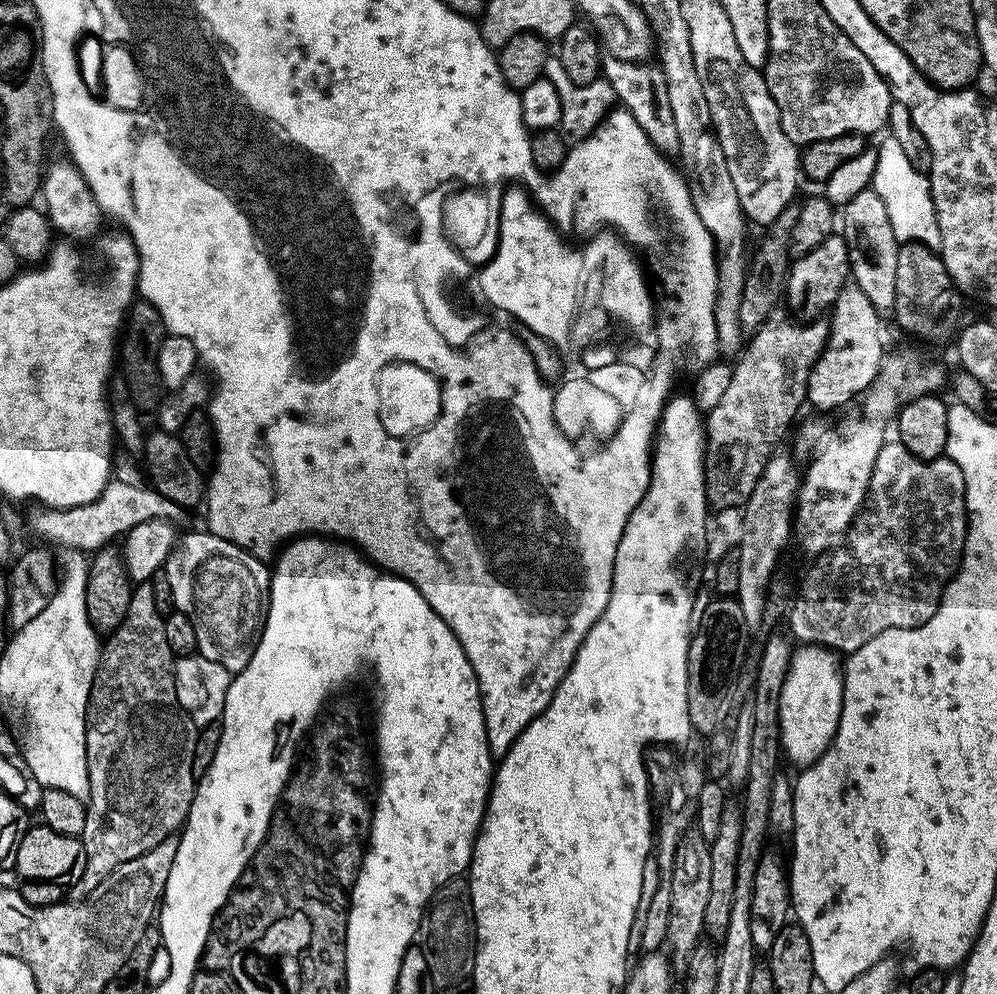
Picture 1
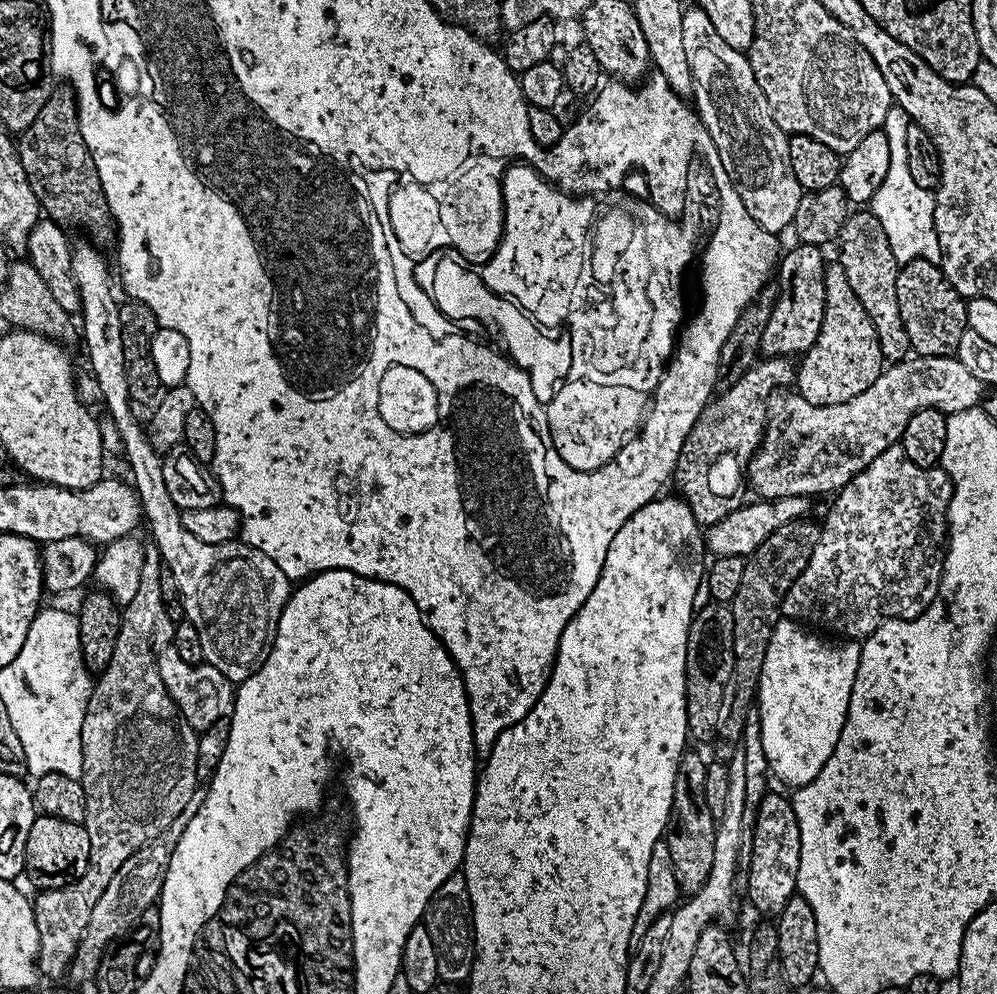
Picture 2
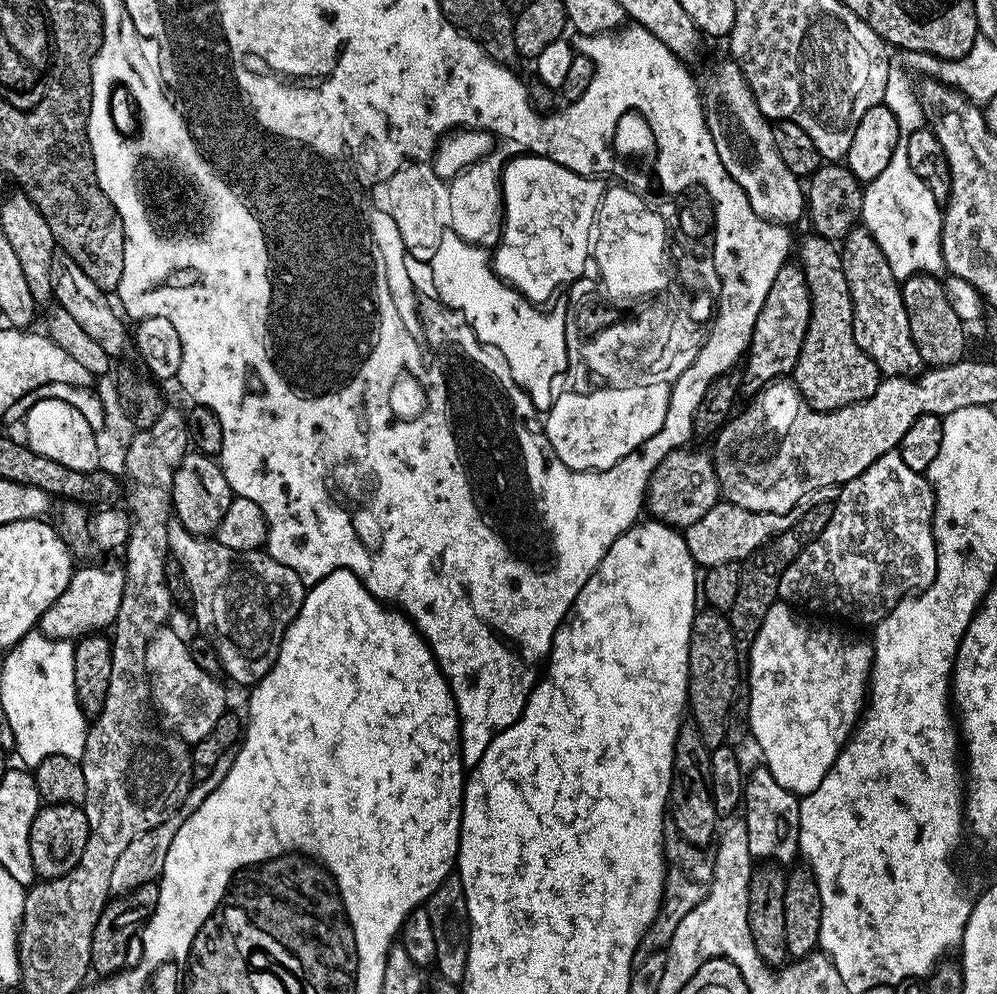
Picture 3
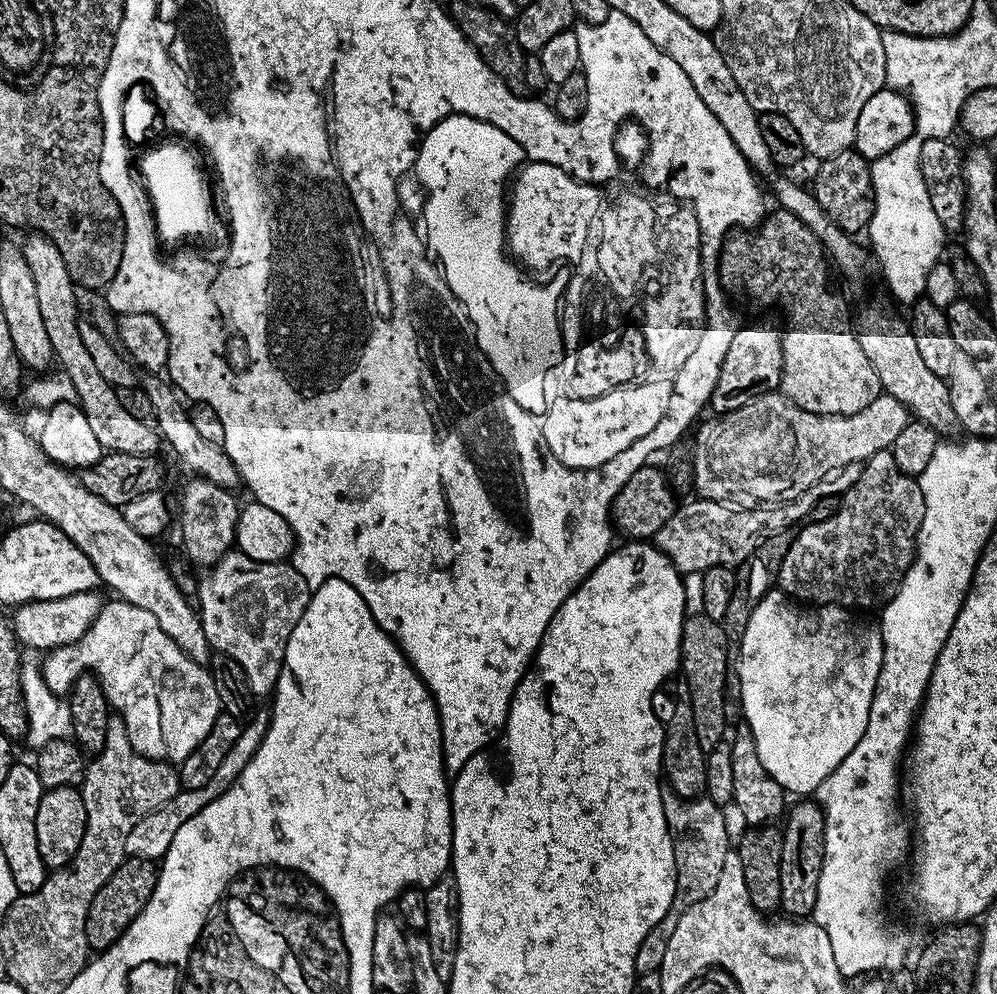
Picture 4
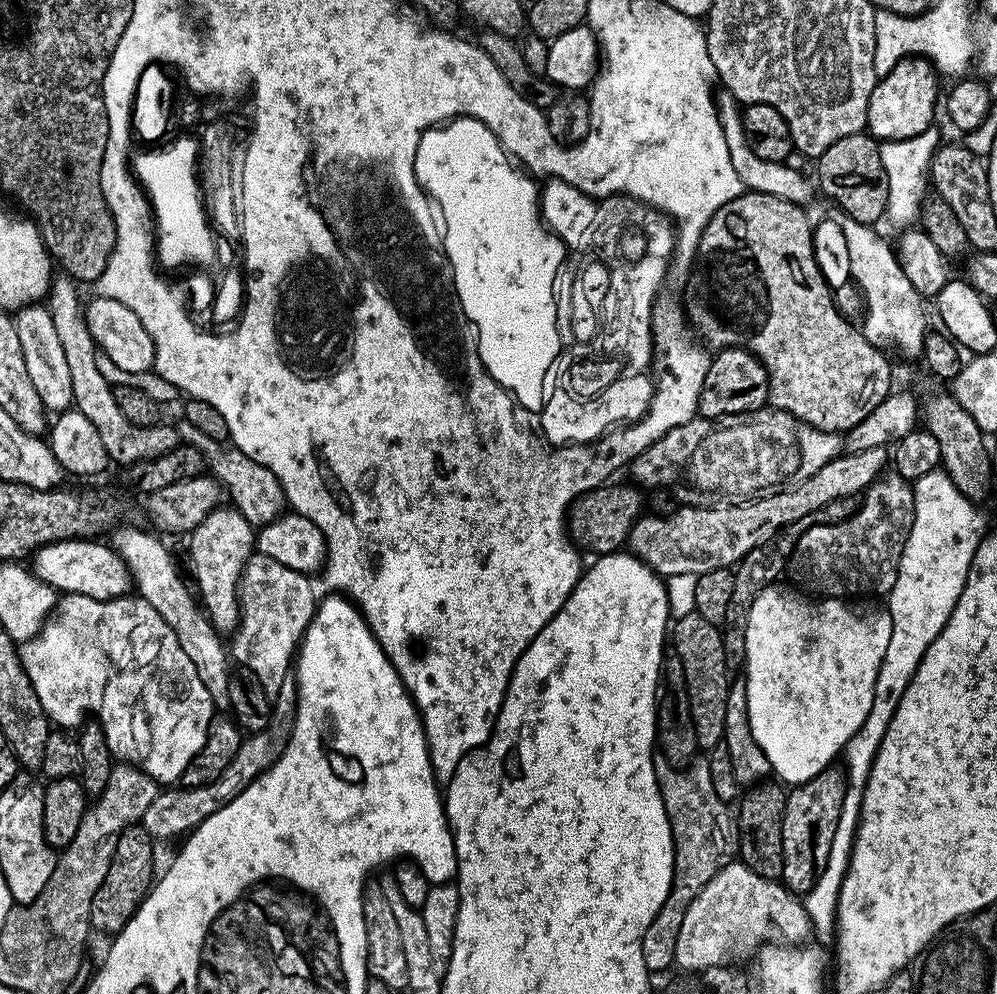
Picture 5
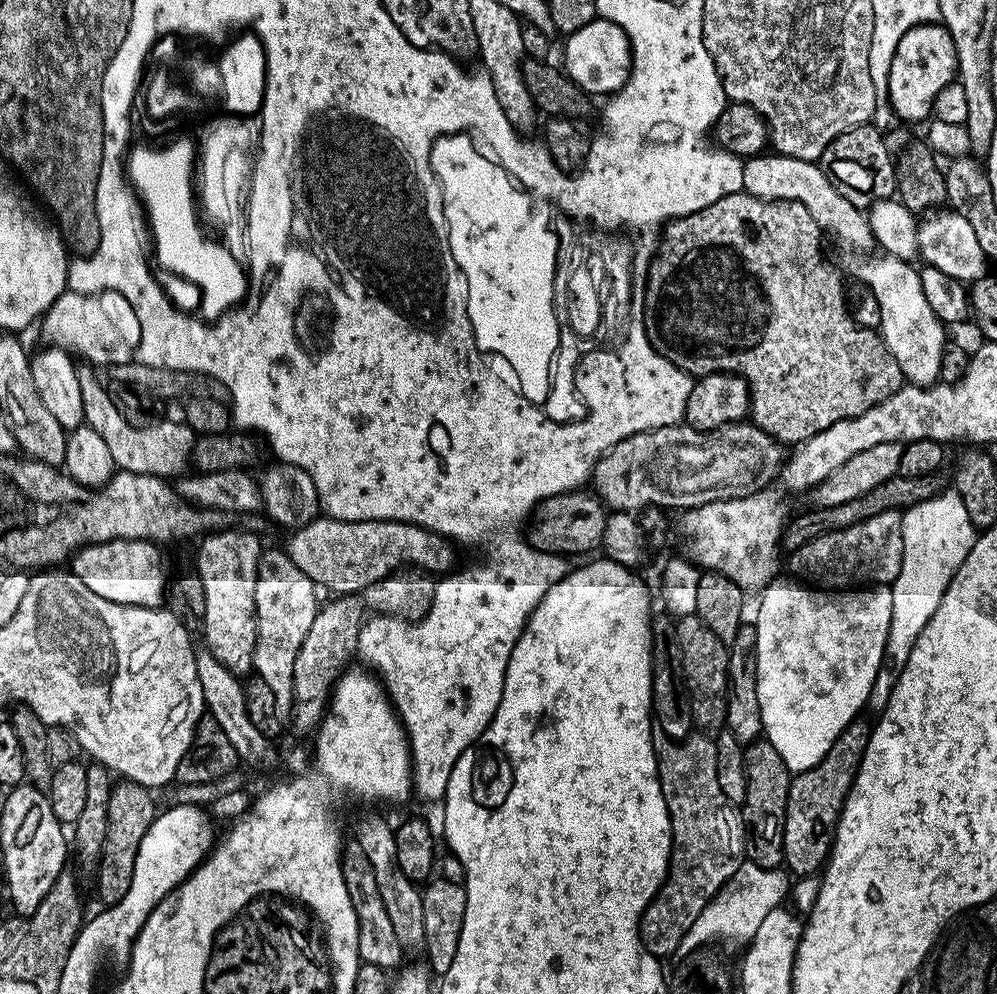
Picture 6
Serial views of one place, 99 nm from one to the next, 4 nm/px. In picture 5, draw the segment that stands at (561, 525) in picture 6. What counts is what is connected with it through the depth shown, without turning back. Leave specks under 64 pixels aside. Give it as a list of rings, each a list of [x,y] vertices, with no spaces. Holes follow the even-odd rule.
[[[609,482],[590,490],[585,496],[579,496],[575,504],[568,509],[566,527],[573,541],[581,549],[589,548],[592,554],[621,551],[628,543],[628,535],[634,526],[634,522],[640,519],[645,511],[645,493],[635,483],[616,483]]]

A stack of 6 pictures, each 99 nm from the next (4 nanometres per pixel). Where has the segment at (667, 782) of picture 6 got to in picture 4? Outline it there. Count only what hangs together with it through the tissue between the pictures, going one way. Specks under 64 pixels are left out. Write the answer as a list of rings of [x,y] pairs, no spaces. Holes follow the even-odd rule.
[[[671,786],[661,787],[660,806],[666,822],[668,823],[668,835],[670,842],[674,846],[674,862],[676,863],[676,893],[670,901],[668,912],[660,918],[660,921],[653,924],[651,930],[644,934],[642,946],[636,948],[636,970],[641,972],[659,972],[662,966],[662,957],[666,954],[666,945],[670,943],[670,937],[674,935],[674,930],[678,926],[678,918],[690,906],[694,906],[702,898],[706,898],[718,886],[718,874],[722,874],[722,862],[730,854],[728,848],[728,824],[724,821],[725,809],[719,804],[707,798],[685,798],[679,796]]]

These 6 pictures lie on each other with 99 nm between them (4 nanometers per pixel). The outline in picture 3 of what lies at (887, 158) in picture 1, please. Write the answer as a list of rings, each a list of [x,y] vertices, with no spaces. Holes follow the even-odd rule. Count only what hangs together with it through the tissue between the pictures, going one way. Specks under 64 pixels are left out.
[[[896,66],[889,67],[888,81],[882,101],[898,118],[898,146],[893,149],[891,166],[882,170],[878,178],[865,185],[861,223],[878,242],[882,254],[890,265],[891,273],[896,280],[906,281],[912,276],[939,275],[943,271],[944,255],[941,253],[941,226],[943,209],[941,203],[934,198],[933,191],[918,178],[914,170],[910,170],[910,162],[906,154],[909,136],[914,130],[925,127],[924,107],[920,105],[917,89],[912,88],[912,80]]]

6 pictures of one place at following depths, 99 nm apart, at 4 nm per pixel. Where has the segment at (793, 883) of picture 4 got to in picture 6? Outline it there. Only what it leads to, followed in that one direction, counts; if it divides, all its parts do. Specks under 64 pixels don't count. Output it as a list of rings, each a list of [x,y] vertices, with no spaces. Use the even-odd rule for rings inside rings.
[[[857,718],[842,730],[840,737],[826,750],[822,762],[810,770],[795,773],[790,782],[790,794],[786,798],[786,818],[782,846],[784,847],[783,867],[793,877],[812,878],[823,869],[832,853],[832,840],[836,837],[836,827],[840,811],[848,797],[850,786],[860,769],[862,754],[868,745],[869,725]]]

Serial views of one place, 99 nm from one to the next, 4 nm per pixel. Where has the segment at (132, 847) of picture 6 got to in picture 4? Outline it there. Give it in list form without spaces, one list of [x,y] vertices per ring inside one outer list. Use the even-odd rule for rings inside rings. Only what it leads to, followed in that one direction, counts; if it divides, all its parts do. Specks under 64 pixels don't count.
[[[128,856],[120,863],[118,870],[110,874],[106,886],[102,886],[98,894],[94,894],[94,902],[90,902],[86,918],[86,938],[93,953],[99,954],[114,946],[114,942],[122,938],[122,934],[134,922],[134,918],[142,914],[146,902],[150,902],[154,894],[157,875],[158,868],[153,861],[143,860],[137,856]]]

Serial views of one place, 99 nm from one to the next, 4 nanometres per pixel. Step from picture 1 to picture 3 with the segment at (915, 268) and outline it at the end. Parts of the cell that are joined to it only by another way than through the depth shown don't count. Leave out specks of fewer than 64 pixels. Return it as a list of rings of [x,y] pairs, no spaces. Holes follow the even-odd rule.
[[[919,274],[903,281],[900,285],[902,302],[906,306],[906,318],[910,318],[910,338],[918,346],[918,354],[925,365],[941,368],[965,359],[964,328],[965,321],[954,314],[946,298],[944,280],[939,275]]]

